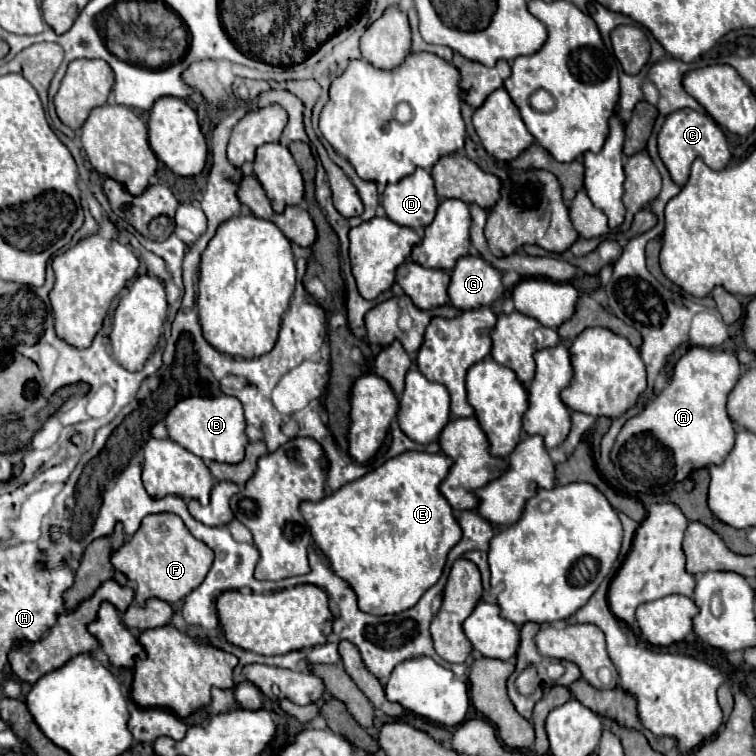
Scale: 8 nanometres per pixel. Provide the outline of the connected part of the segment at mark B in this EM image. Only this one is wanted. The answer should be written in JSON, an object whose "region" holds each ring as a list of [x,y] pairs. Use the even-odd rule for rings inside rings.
{"region":[[[188,397],[176,403],[166,415],[166,427],[170,439],[192,451],[194,455],[220,463],[240,463],[244,459],[244,447],[248,437],[244,433],[246,421],[242,405],[236,397]]]}

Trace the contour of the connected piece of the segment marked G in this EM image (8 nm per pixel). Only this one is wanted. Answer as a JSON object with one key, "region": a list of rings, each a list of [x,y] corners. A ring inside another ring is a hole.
{"region":[[[466,255],[464,259],[458,259],[452,269],[452,281],[448,287],[450,303],[462,311],[492,305],[504,293],[500,279],[502,273],[488,261],[480,259],[480,255]]]}

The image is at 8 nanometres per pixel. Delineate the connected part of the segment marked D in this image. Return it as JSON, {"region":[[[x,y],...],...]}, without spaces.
{"region":[[[416,169],[402,181],[388,185],[382,193],[386,215],[404,227],[420,229],[432,223],[438,207],[434,179],[426,169]]]}

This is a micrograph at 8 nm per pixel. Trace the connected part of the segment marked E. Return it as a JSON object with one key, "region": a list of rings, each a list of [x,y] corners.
{"region":[[[406,451],[388,459],[364,477],[342,485],[330,497],[304,501],[300,505],[300,513],[310,527],[314,543],[330,559],[332,571],[356,591],[360,611],[370,615],[388,615],[414,607],[424,591],[430,589],[442,575],[448,551],[462,537],[462,529],[452,515],[452,507],[438,489],[448,475],[450,465],[452,459],[442,453],[432,455]]]}

